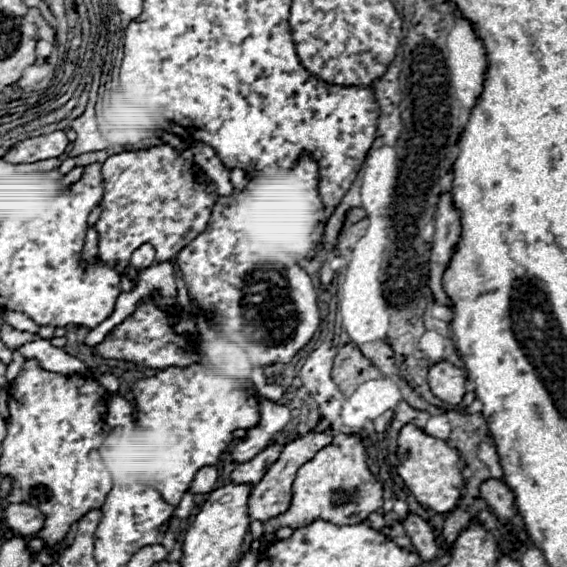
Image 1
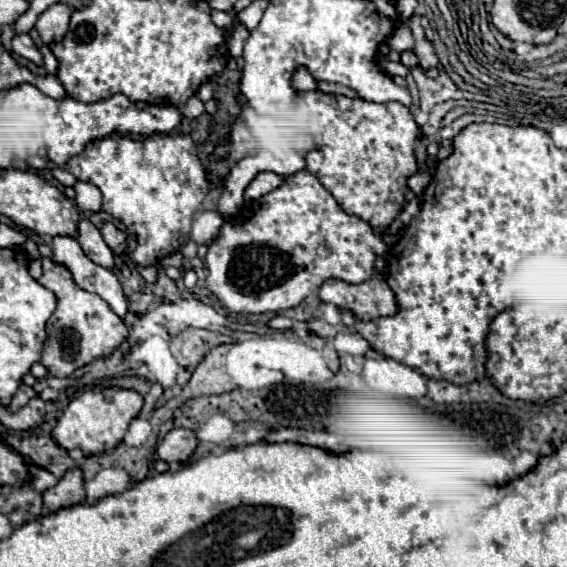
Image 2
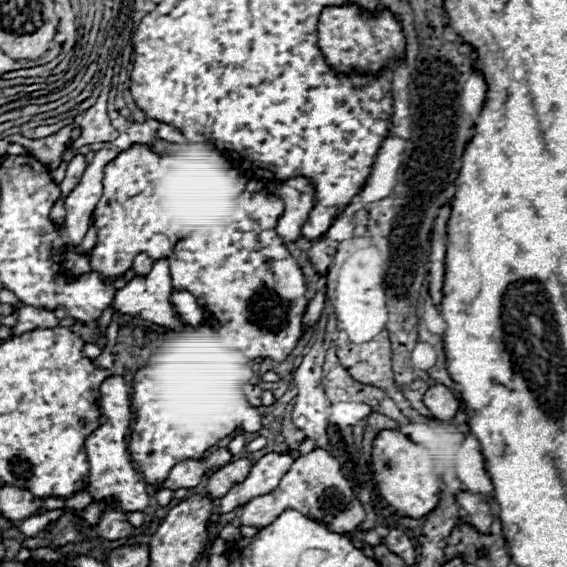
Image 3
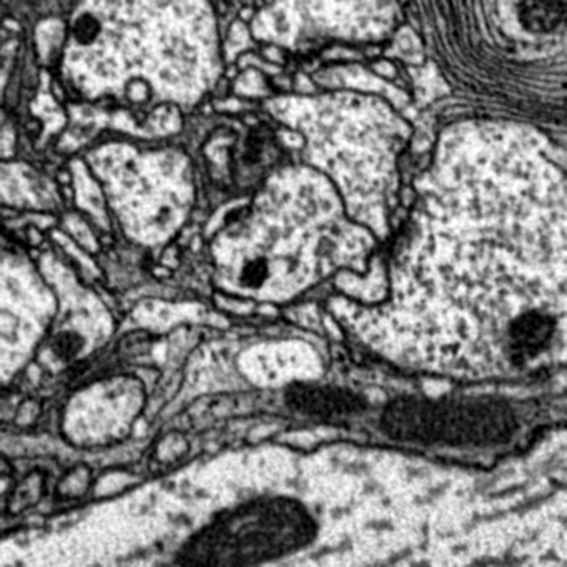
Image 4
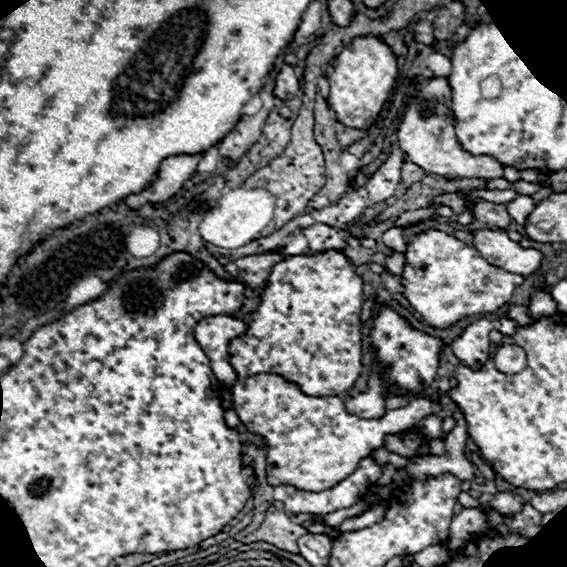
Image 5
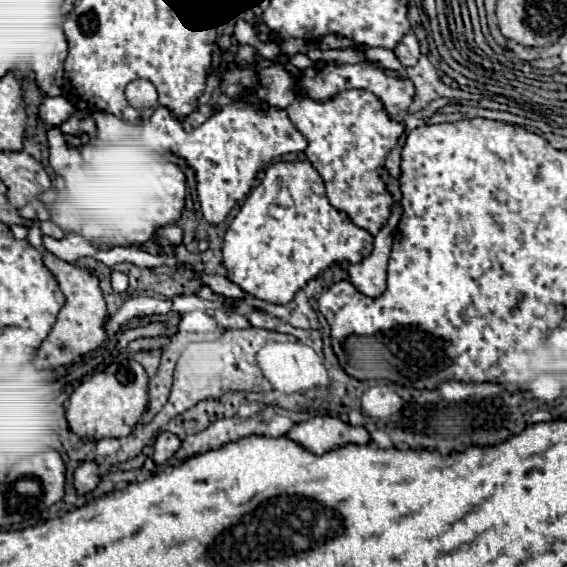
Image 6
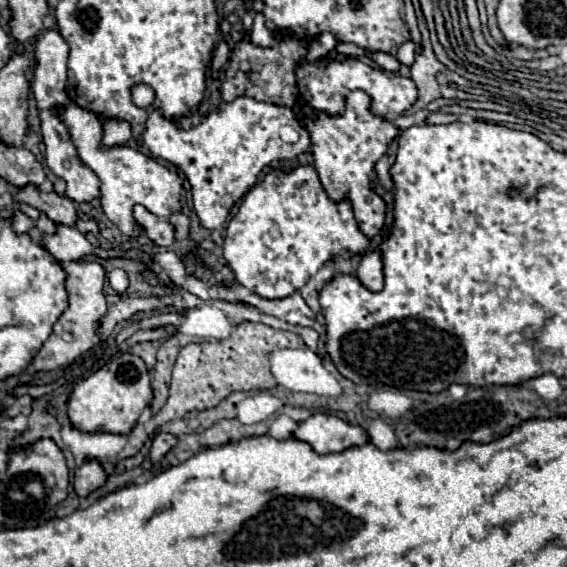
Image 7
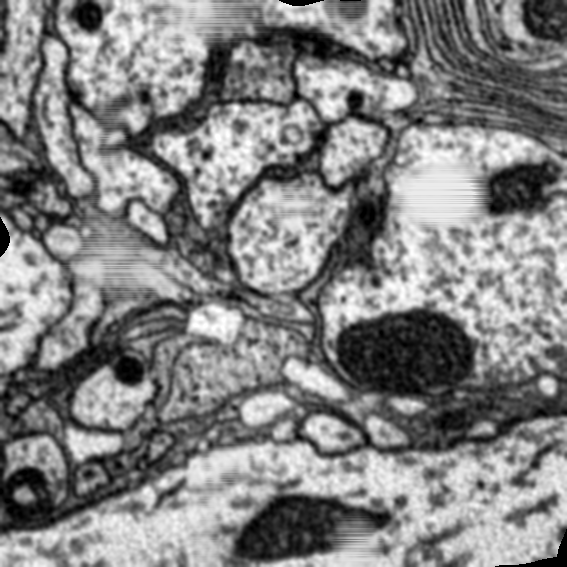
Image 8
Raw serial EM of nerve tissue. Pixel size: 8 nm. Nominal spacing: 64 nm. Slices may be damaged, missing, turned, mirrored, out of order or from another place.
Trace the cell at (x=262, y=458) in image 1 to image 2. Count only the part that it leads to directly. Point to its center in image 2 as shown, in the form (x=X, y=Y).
(x=91, y=240)

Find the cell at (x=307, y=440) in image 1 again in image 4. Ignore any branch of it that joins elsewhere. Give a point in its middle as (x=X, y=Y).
(x=91, y=275)

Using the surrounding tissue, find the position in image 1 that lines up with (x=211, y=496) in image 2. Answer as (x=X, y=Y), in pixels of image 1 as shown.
(x=498, y=350)

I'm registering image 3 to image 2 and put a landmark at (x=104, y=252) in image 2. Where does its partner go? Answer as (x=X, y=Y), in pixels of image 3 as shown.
(x=243, y=461)

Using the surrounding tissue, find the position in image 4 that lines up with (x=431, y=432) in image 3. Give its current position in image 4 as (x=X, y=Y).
(x=143, y=439)

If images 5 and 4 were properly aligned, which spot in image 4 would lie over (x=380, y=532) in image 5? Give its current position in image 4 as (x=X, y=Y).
(x=345, y=24)

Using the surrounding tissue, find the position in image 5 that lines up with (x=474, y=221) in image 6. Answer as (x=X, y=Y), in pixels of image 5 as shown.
(x=162, y=443)

